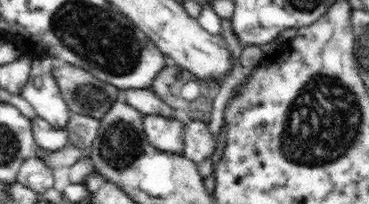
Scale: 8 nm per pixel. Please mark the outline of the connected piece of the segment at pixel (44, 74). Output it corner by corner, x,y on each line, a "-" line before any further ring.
50,57
32,59
28,82
20,94
34,108
38,117
47,120
55,128
66,128
73,112
64,101
52,75
55,64
55,60

